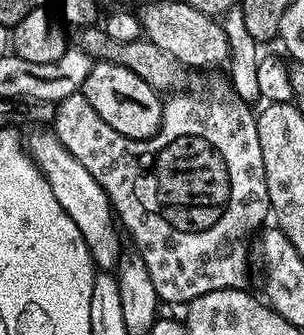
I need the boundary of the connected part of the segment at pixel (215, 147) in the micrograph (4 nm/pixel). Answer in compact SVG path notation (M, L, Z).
M83 91L70 94L69 97L57 103L54 123L58 142L62 142L62 146L66 146L66 150L70 150L70 154L74 154L74 158L78 158L82 162L82 166L86 166L86 170L90 170L90 174L94 174L94 182L98 182L98 186L104 188L108 201L112 204L112 211L118 217L123 231L125 233L128 231L132 235L132 240L136 243L135 251L142 258L142 262L146 262L146 270L150 270L150 282L154 282L154 290L160 295L161 301L165 305L180 304L180 306L187 305L188 301L198 298L202 294L210 294L214 290L241 287L245 283L243 280L248 276L248 248L244 245L244 239L251 232L259 233L265 227L264 219L267 216L269 219L270 216L268 187L264 181L262 142L258 142L257 113L251 112L253 109L247 103L243 103L231 95L228 95L229 97L212 96L209 100L204 96L186 95L172 94L163 101L164 118L158 131L148 140L126 138L122 134L118 134L118 130L106 126L106 122L102 122L102 118L98 118L98 110L94 110L94 106L90 106L90 102L84 97Z

